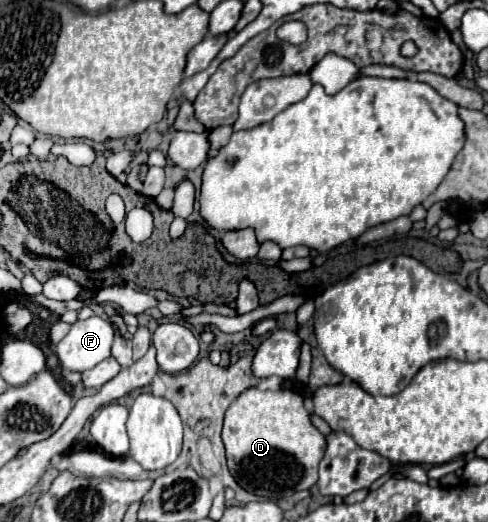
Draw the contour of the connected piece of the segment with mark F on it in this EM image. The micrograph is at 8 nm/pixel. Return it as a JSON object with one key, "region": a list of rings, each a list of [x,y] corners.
{"region":[[[95,315],[77,321],[67,337],[55,347],[55,353],[65,369],[87,371],[111,355],[113,337],[113,325]]]}

